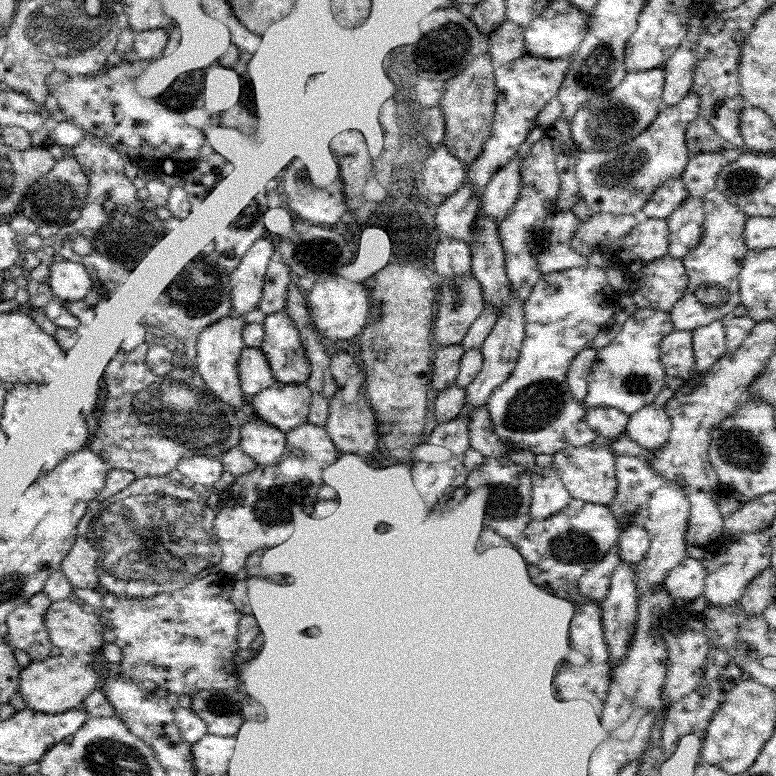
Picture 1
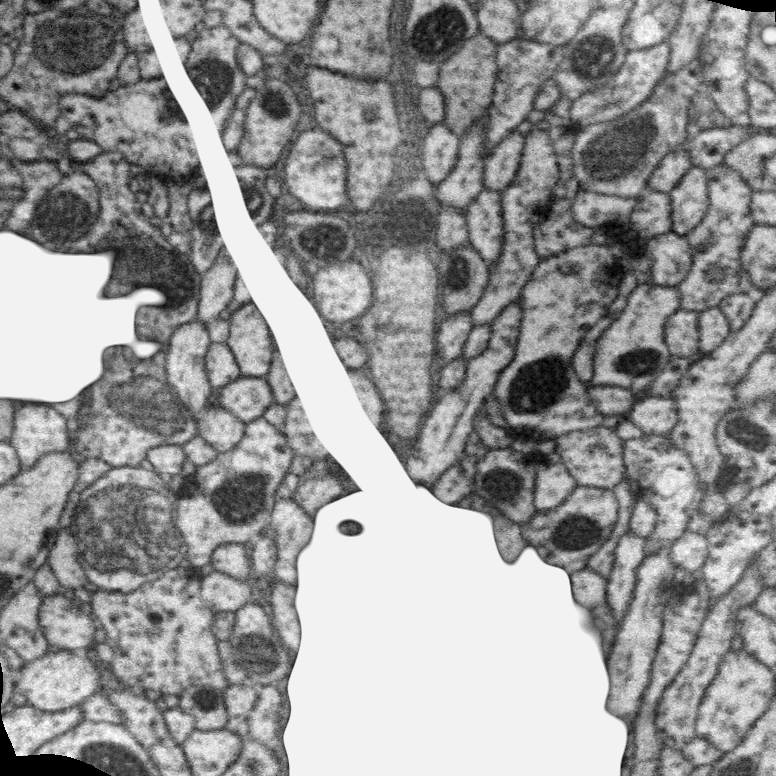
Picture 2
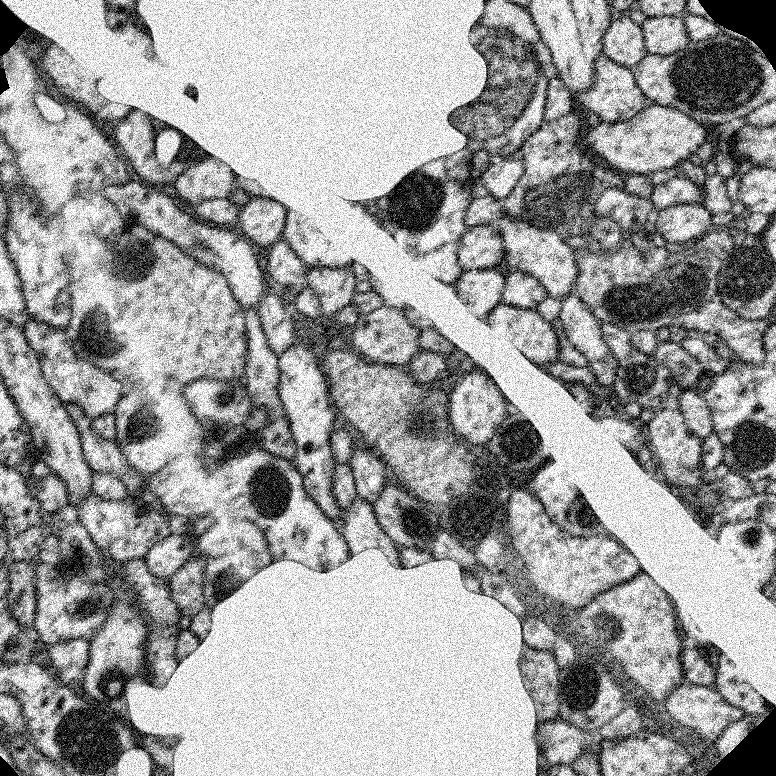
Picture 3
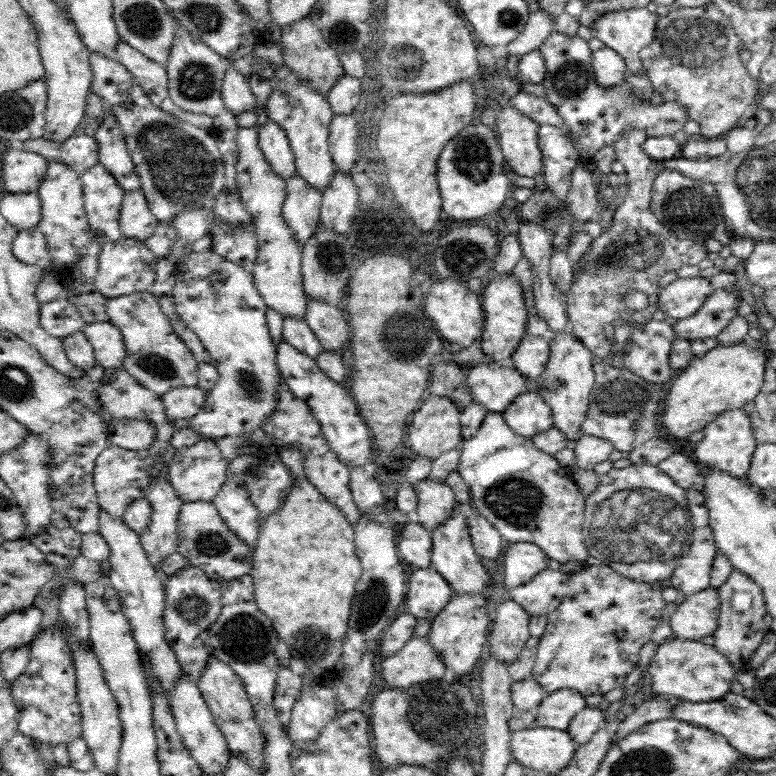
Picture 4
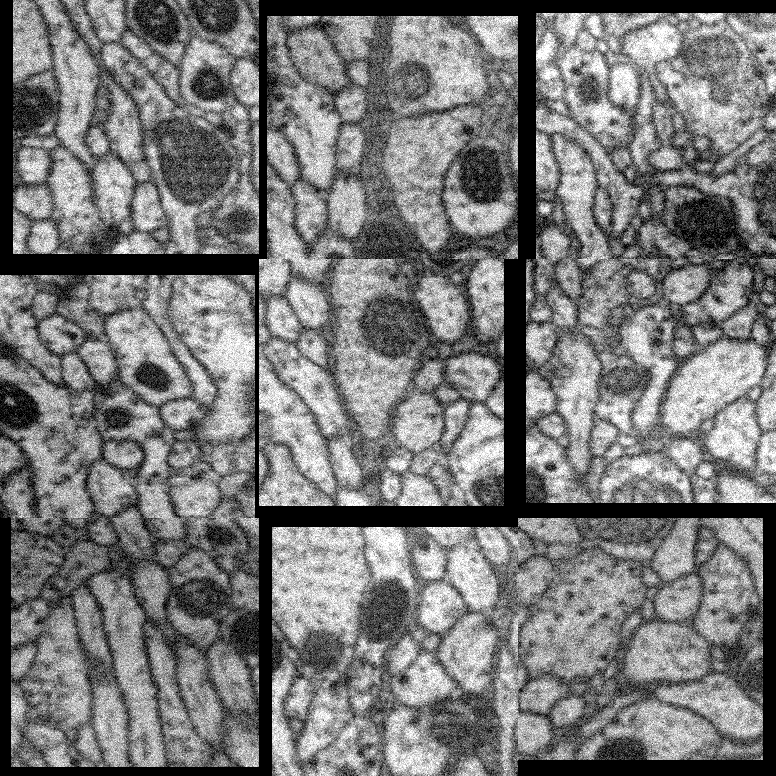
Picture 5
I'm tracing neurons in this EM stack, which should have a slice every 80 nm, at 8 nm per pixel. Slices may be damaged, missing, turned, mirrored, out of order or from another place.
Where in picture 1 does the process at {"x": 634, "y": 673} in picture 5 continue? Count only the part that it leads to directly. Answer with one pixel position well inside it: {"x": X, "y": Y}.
{"x": 54, "y": 684}

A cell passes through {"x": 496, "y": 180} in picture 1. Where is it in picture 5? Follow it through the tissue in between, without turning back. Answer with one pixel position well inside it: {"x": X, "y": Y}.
{"x": 279, "y": 151}

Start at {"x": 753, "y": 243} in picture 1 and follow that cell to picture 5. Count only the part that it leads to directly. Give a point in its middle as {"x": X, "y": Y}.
{"x": 35, "y": 202}

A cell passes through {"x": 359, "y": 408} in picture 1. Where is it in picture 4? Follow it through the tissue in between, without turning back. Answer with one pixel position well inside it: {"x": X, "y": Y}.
{"x": 434, "y": 429}

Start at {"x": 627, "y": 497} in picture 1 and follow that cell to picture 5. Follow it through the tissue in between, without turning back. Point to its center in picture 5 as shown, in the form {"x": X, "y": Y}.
{"x": 113, "y": 489}

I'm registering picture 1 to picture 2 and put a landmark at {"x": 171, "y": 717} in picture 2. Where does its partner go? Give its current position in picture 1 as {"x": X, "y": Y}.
{"x": 185, "y": 720}

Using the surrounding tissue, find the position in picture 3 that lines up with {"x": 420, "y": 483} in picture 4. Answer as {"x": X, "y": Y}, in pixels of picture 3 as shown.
{"x": 328, "y": 306}

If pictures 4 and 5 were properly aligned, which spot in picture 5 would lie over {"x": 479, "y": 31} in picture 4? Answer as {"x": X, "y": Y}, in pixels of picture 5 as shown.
{"x": 487, "y": 47}

